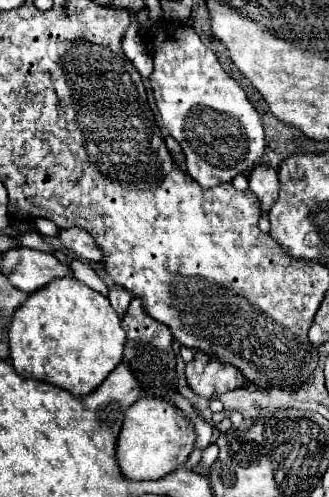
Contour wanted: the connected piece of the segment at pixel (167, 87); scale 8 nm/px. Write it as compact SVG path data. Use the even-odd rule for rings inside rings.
M156 23L156 33L152 33L154 51L154 71L150 75L150 85L154 91L156 107L162 115L164 127L180 143L186 155L186 169L200 187L216 187L224 181L232 181L236 175L248 175L264 153L264 129L260 115L248 101L244 89L222 69L218 57L208 49L192 27L182 27L182 31L166 31L162 23Z

